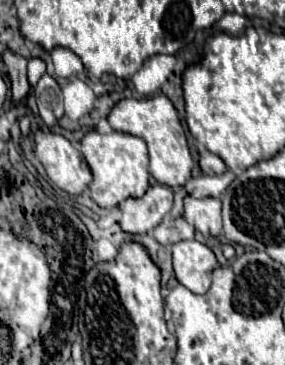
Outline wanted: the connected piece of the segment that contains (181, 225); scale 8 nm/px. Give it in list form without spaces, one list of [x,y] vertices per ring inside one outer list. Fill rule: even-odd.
[[[163,218],[161,224],[155,228],[153,238],[161,244],[161,246],[171,246],[179,240],[189,240],[195,236],[195,230],[191,224],[187,224],[183,218]]]

